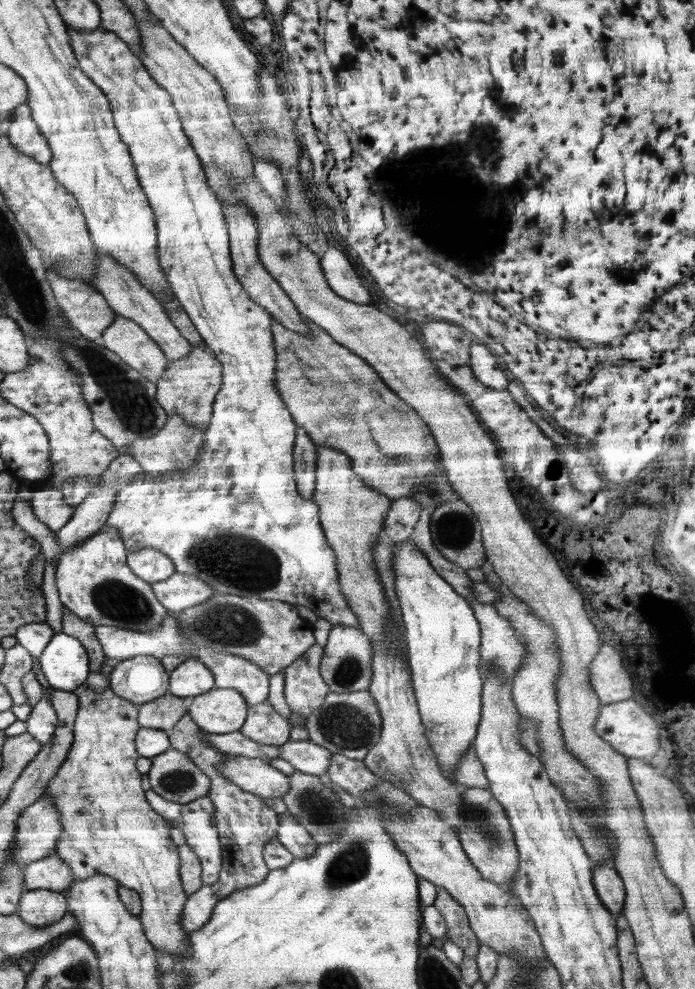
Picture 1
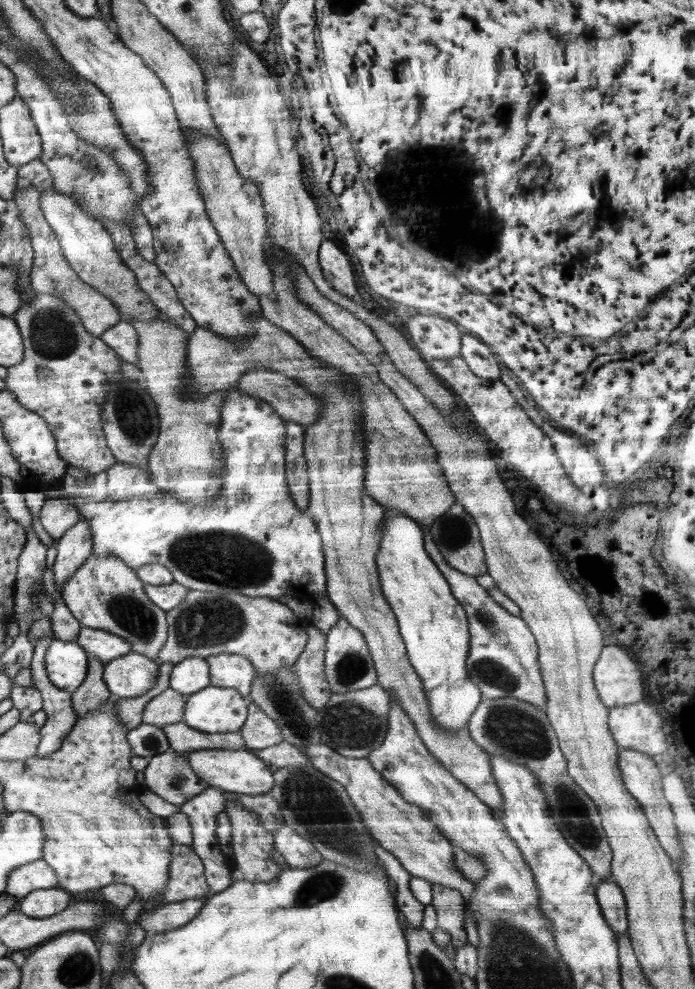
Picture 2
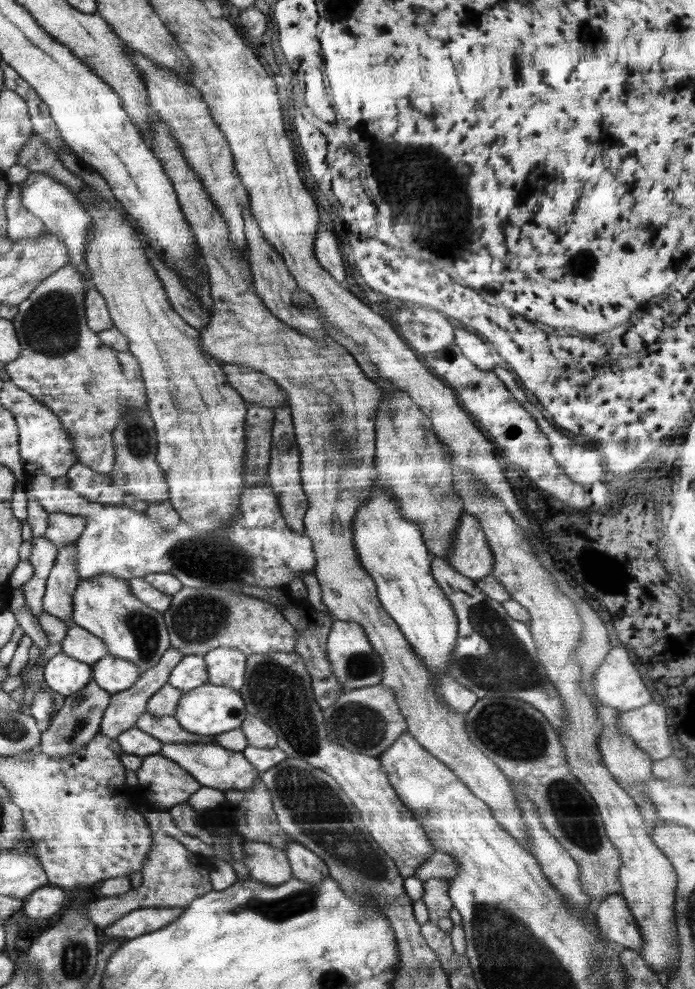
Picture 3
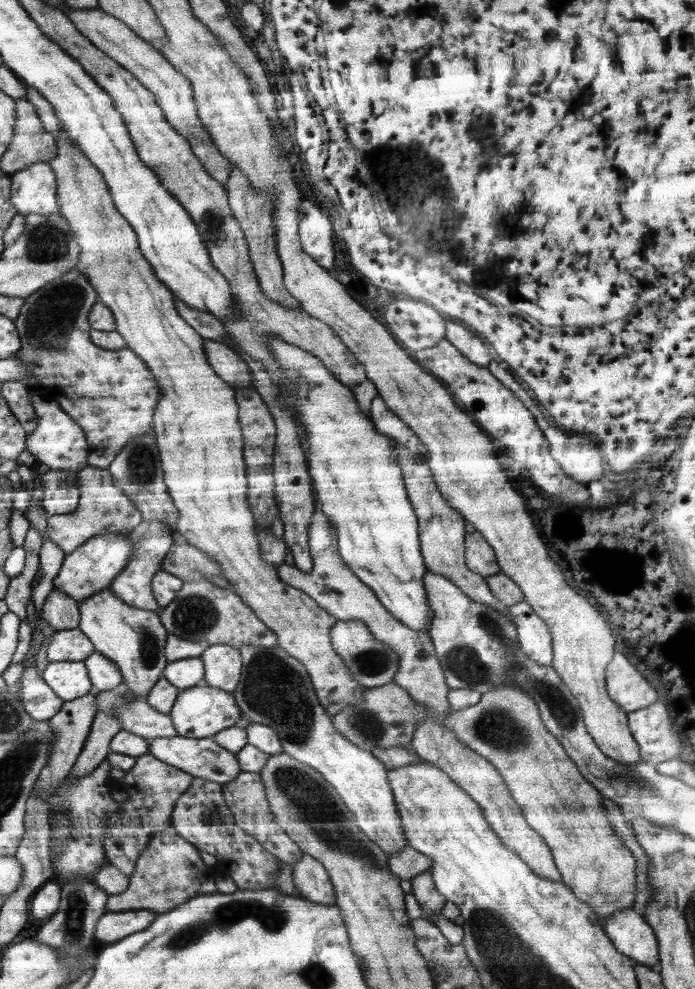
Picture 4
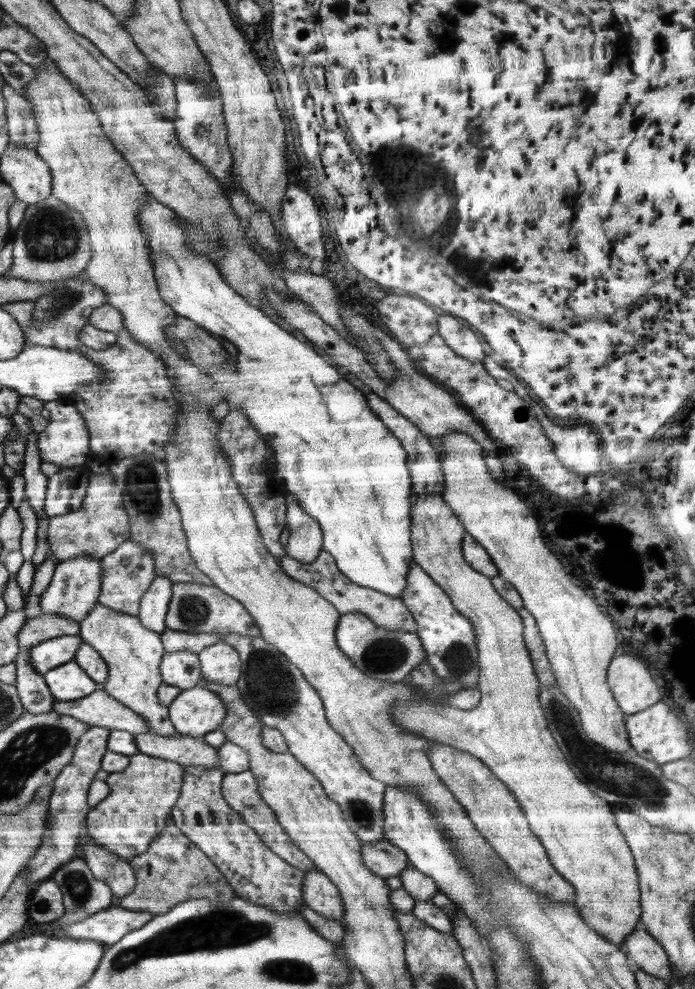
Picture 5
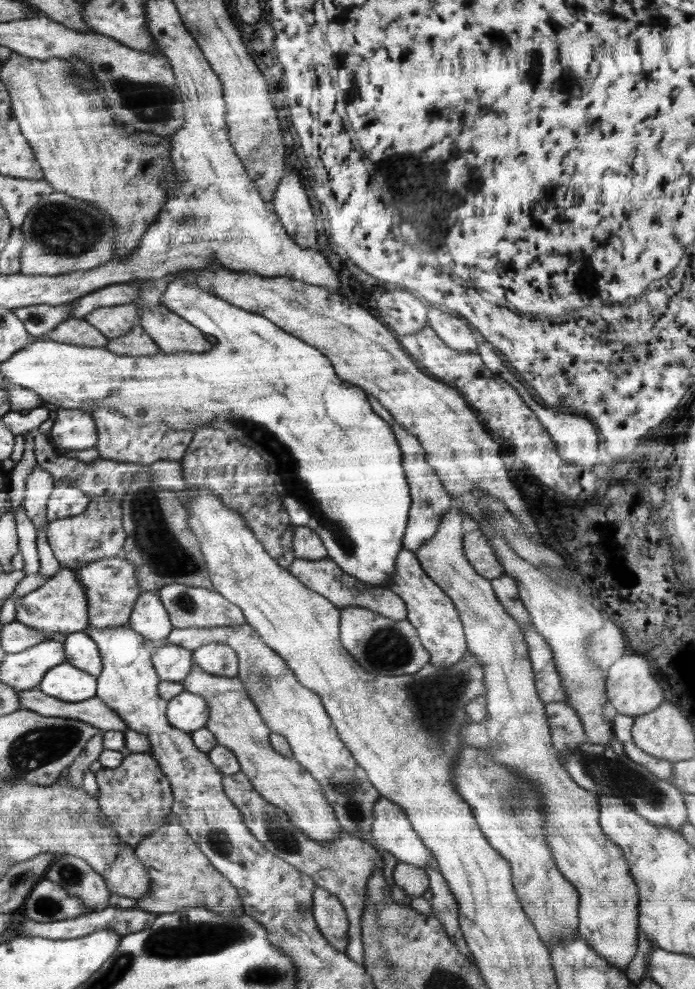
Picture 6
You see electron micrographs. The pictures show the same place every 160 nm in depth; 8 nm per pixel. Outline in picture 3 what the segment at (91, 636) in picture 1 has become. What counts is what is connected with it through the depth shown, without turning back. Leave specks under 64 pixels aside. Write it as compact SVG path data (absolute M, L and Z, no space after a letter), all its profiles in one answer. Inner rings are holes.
M93 676L92 681L84 689L66 697L62 710L58 711L56 718L50 722L50 726L42 732L42 740L36 752L44 753L48 757L68 757L76 753L78 749L82 749L94 736L98 735L110 697L109 692L95 683Z

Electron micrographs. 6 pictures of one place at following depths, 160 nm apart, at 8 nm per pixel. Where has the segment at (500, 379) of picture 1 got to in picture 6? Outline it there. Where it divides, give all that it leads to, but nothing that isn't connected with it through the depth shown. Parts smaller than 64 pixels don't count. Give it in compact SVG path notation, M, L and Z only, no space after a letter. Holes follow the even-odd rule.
M440 309L427 310L427 324L451 348L460 352L474 352L479 345L476 336L462 318L442 312Z

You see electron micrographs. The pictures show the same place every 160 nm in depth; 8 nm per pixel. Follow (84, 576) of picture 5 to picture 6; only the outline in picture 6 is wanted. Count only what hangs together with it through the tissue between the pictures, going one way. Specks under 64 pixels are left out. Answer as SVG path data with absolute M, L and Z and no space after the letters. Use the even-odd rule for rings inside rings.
M62 568L44 585L21 598L19 606L16 605L15 621L34 630L41 630L43 634L51 634L51 632L70 634L86 630L90 625L87 608L87 593L75 575L75 569Z

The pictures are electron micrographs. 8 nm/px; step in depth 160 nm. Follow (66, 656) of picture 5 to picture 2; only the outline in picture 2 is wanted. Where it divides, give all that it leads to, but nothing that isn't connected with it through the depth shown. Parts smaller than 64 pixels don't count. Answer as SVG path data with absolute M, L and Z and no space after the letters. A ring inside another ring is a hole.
M81 627L77 642L87 655L93 654L106 663L131 652L131 642L126 638L96 628Z

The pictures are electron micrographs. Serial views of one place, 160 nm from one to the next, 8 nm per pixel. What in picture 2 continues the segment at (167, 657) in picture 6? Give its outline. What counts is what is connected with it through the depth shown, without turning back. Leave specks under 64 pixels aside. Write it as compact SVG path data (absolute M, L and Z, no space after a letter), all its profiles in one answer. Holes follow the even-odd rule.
M188 657L173 664L169 687L176 692L189 696L210 685L209 666L205 659Z

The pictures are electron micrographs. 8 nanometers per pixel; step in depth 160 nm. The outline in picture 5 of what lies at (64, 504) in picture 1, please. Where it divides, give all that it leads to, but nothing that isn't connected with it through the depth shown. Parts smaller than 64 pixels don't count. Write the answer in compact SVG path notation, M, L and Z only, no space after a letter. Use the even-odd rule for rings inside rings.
M92 472L84 510L50 516L47 543L58 563L69 558L76 558L81 554L89 554L101 559L107 554L114 553L123 542L131 538L131 521L123 506L123 493L124 490L116 483L116 478L112 473Z

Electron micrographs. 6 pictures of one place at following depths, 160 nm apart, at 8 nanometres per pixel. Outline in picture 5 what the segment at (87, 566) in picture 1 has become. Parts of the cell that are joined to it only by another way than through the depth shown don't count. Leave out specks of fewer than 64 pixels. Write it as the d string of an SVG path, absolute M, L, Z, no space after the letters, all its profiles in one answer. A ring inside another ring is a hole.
M97 603L95 608L88 613L88 616L82 622L79 622L78 635L83 639L84 643L95 647L110 667L110 676L100 684L101 690L112 695L132 711L138 712L142 719L146 719L146 723L150 727L150 733L168 737L178 734L175 726L171 723L168 707L163 706L158 697L159 686L164 683L159 666L166 654L166 648L163 646L162 637L156 631L148 630L148 627L140 622L137 615L122 614L118 610L112 610Z

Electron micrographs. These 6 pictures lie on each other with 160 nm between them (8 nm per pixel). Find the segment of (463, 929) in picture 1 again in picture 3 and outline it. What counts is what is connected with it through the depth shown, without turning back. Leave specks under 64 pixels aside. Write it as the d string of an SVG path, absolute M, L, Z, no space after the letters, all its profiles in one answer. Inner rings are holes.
M429 878L423 882L423 885L424 892L421 899L428 909L429 921L450 934L455 924L449 917L450 909L453 907L448 896L449 880Z

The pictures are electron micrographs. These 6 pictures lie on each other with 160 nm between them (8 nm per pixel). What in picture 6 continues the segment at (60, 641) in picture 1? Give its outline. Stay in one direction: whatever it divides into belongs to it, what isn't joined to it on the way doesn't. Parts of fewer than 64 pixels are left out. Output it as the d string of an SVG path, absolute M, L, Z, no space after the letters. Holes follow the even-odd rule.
M65 660L48 671L38 687L44 694L64 702L82 702L98 692L98 678Z

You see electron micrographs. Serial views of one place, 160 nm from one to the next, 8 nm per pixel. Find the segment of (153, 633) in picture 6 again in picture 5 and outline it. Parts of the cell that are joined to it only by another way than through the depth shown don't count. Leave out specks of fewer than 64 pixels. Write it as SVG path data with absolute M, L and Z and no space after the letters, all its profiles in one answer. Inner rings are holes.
M165 576L156 577L150 588L144 593L137 617L148 630L156 631L160 636L168 629L167 613L170 609L174 582Z

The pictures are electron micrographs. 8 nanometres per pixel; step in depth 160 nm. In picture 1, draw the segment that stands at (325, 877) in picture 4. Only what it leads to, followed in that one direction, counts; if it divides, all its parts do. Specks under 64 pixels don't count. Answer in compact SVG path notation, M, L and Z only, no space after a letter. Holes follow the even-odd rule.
M290 814L279 815L278 840L295 859L308 859L316 853L319 846L308 831L303 827L303 823L296 822Z

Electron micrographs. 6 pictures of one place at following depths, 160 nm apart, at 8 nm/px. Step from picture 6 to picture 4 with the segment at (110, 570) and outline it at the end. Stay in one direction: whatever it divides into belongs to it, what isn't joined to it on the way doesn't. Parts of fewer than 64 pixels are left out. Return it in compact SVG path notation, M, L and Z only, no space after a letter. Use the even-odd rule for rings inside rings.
M142 520L135 529L129 532L129 538L131 539L131 544L133 544L130 562L127 564L126 569L109 586L109 589L122 602L126 602L128 606L139 607L142 610L158 611L158 599L155 598L152 588L153 577L158 571L157 565L165 560L167 552L171 550L175 531L174 528L163 522L158 522L157 520L146 522Z

